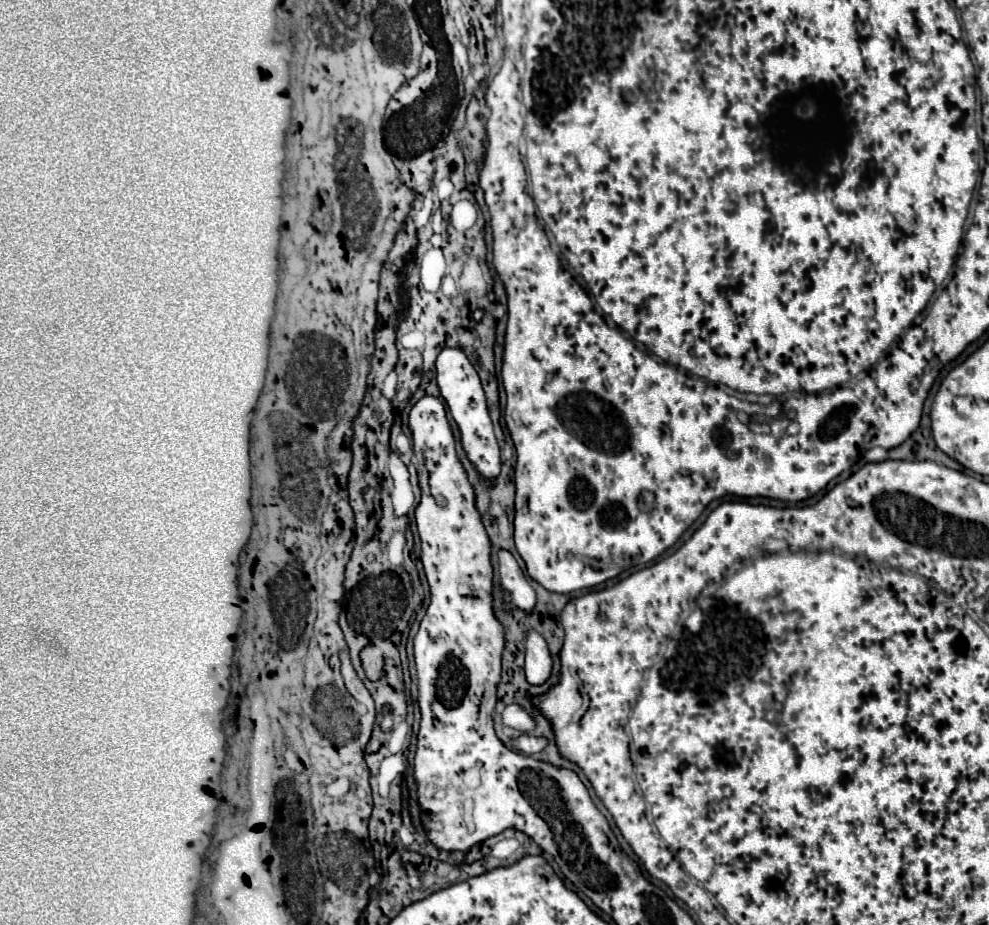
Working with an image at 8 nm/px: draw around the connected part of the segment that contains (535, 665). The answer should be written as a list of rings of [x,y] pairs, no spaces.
[[[535,630],[527,632],[527,658],[525,658],[525,676],[529,684],[543,684],[549,674],[551,674],[551,656],[549,656],[549,648],[547,642],[543,640],[543,636]]]

